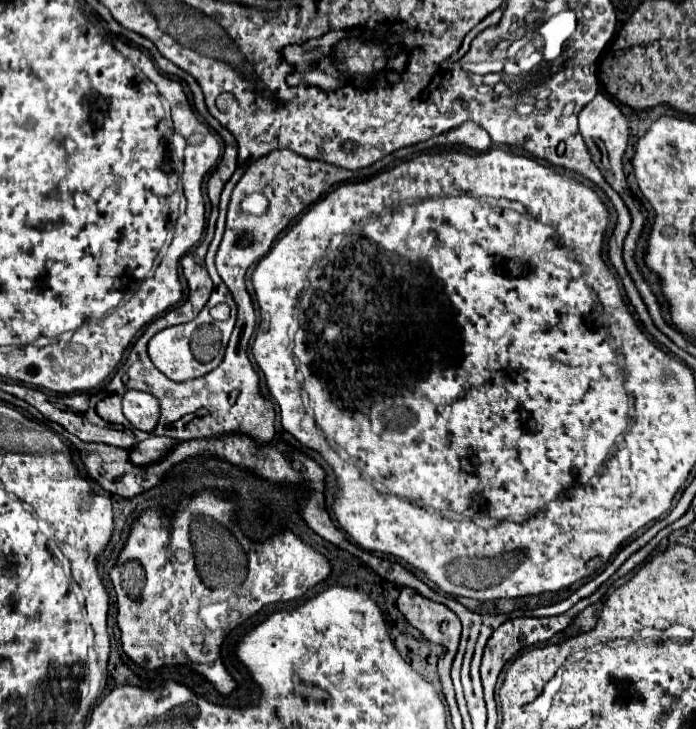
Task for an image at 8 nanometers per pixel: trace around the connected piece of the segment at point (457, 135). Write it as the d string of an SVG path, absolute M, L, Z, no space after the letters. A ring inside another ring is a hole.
M466 122L466 124L460 124L458 128L452 128L446 134L440 134L436 138L430 138L430 140L422 142L422 144L416 144L414 146L414 154L422 152L422 150L428 150L428 148L432 148L436 144L444 144L444 142L446 144L464 144L464 146L470 146L470 148L480 150L480 152L488 150L490 144L492 144L488 132L480 124Z

